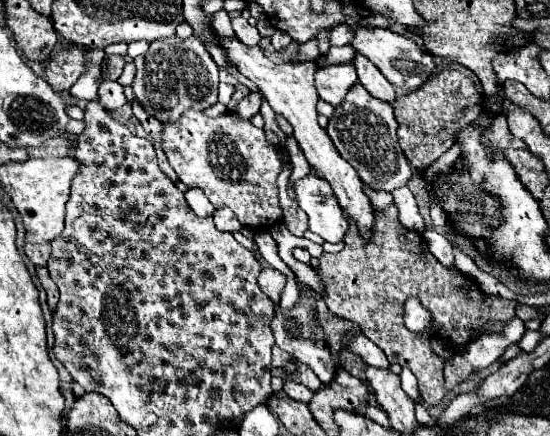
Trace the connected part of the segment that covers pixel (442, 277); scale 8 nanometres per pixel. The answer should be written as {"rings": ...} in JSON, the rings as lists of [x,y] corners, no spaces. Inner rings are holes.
{"rings":[[[391,203],[387,209],[375,209],[375,225],[371,239],[365,241],[357,223],[343,211],[349,221],[349,231],[343,239],[345,247],[331,255],[319,257],[319,267],[313,271],[323,283],[323,301],[337,317],[355,321],[361,331],[387,355],[389,363],[405,365],[419,381],[421,401],[427,407],[439,405],[449,391],[445,389],[445,359],[431,349],[431,339],[439,337],[453,349],[465,349],[471,341],[487,333],[487,327],[501,323],[507,325],[515,317],[517,301],[483,293],[481,287],[455,267],[447,267],[433,257],[421,233],[407,229],[399,221],[399,211]],[[417,297],[431,313],[429,329],[411,333],[403,323],[405,301]]]}

